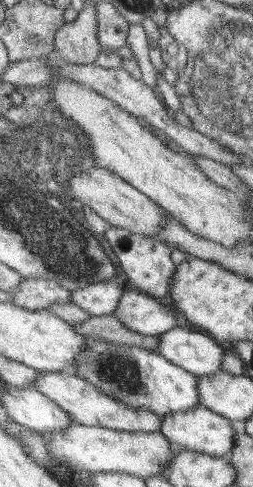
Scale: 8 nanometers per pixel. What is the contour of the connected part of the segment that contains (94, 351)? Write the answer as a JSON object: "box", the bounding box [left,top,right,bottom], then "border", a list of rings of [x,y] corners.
{"box":[71,336,198,417],"border":[[[86,336],[86,347],[76,357],[76,362],[78,367],[71,372],[98,386],[100,392],[118,398],[127,408],[148,410],[158,417],[163,417],[197,406],[198,377],[187,370],[182,370],[182,367],[176,366],[155,351],[110,341],[93,340],[90,336]]]}

